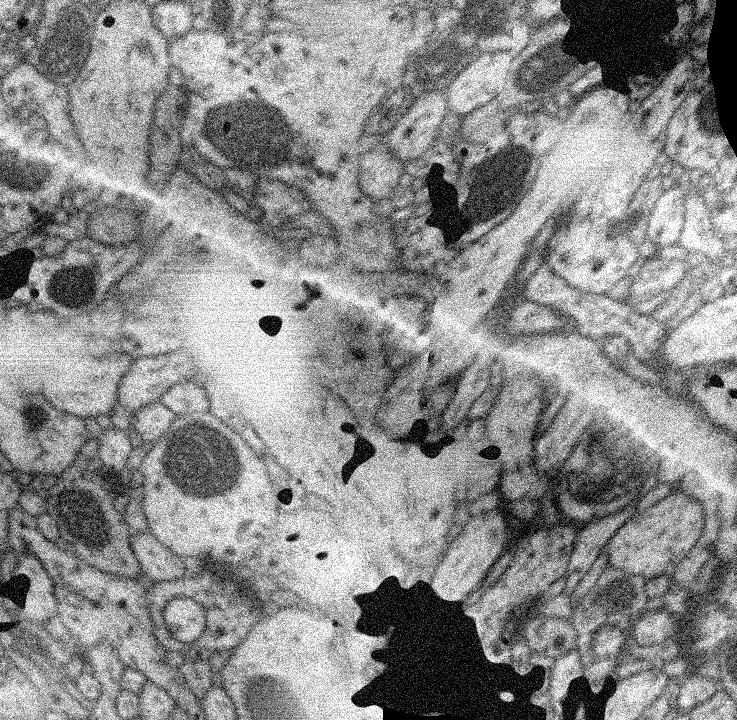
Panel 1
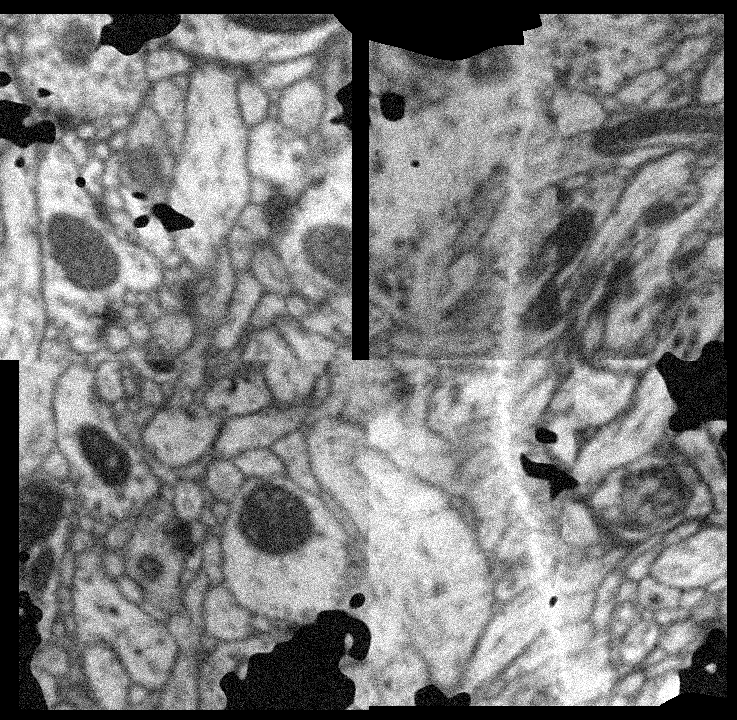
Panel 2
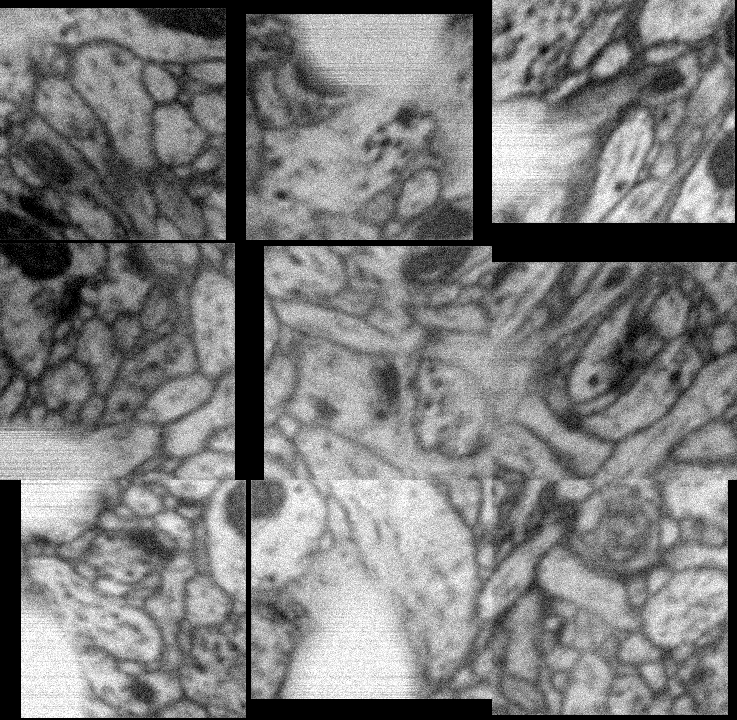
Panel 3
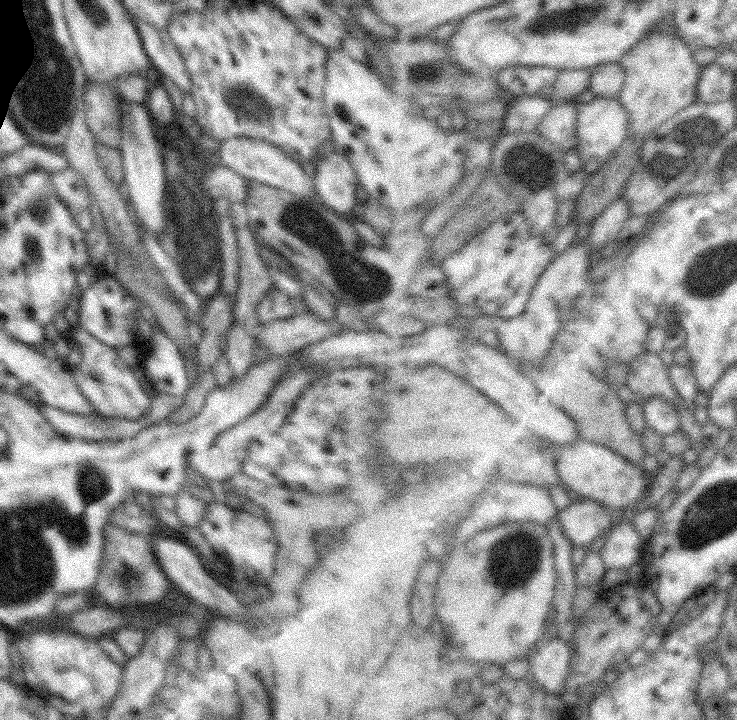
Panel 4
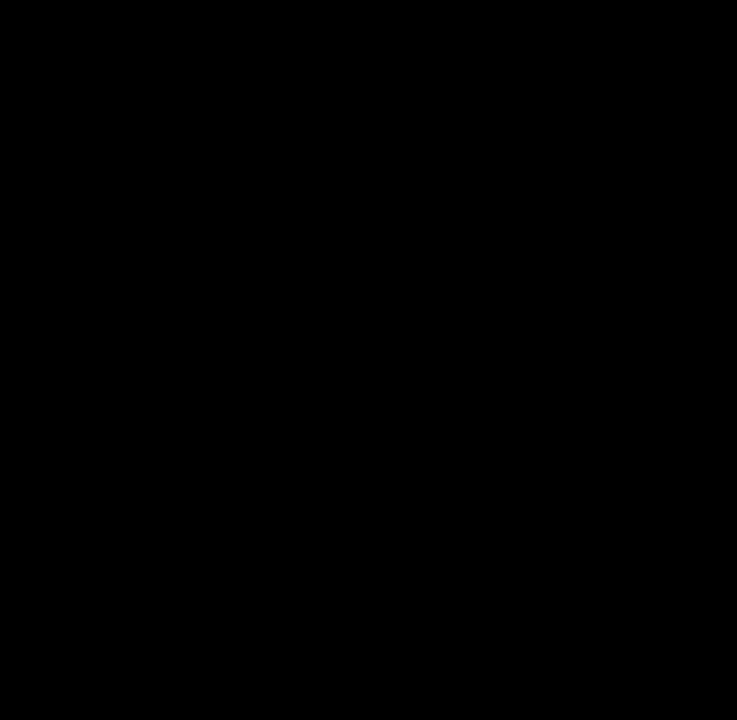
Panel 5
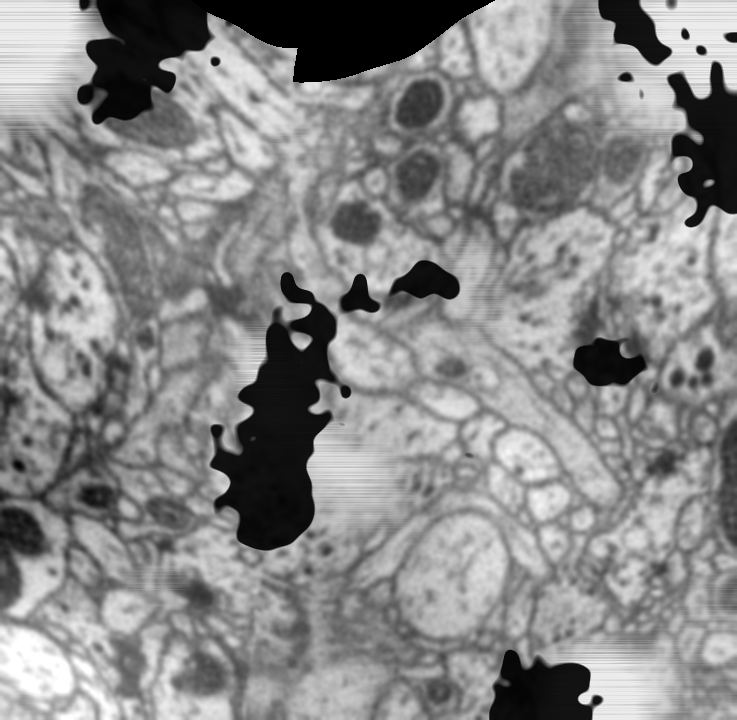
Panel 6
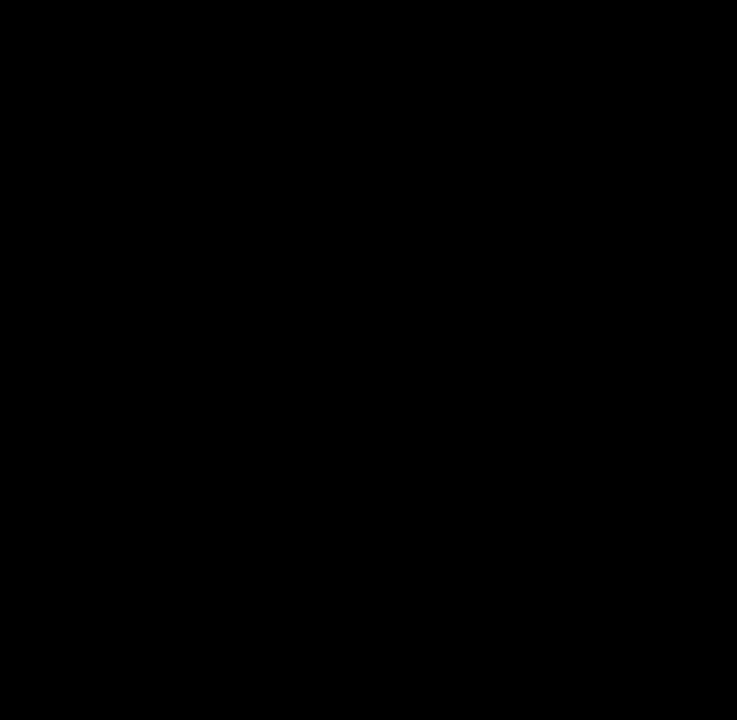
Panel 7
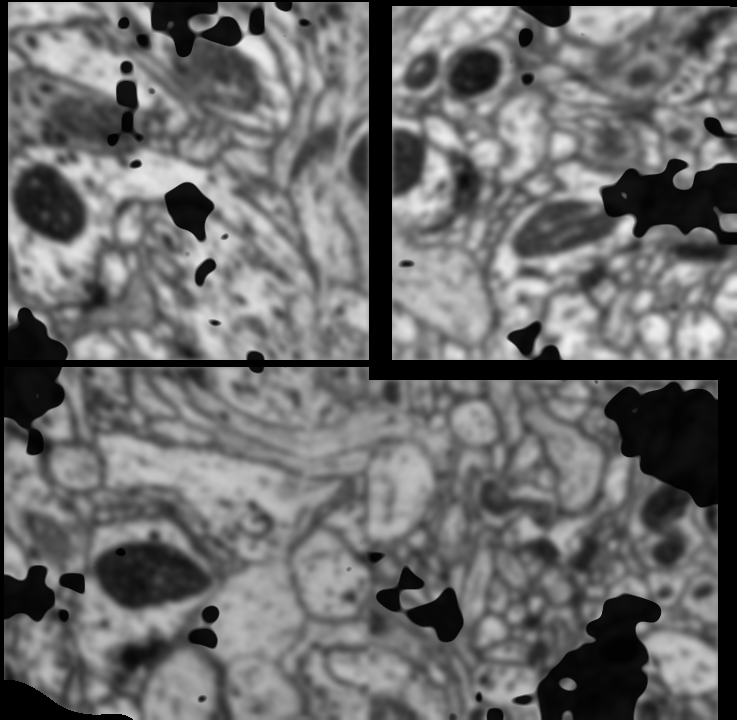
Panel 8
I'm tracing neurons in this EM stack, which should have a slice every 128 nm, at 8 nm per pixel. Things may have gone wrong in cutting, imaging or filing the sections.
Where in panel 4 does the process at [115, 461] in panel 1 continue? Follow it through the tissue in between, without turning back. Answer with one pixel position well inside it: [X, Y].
[623, 548]

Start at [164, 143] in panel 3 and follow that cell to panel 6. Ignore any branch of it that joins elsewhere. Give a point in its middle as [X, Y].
[475, 117]

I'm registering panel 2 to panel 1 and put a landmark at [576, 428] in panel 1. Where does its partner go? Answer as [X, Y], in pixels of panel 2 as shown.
[608, 466]

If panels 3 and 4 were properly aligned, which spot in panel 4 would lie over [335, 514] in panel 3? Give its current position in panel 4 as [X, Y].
[429, 594]

